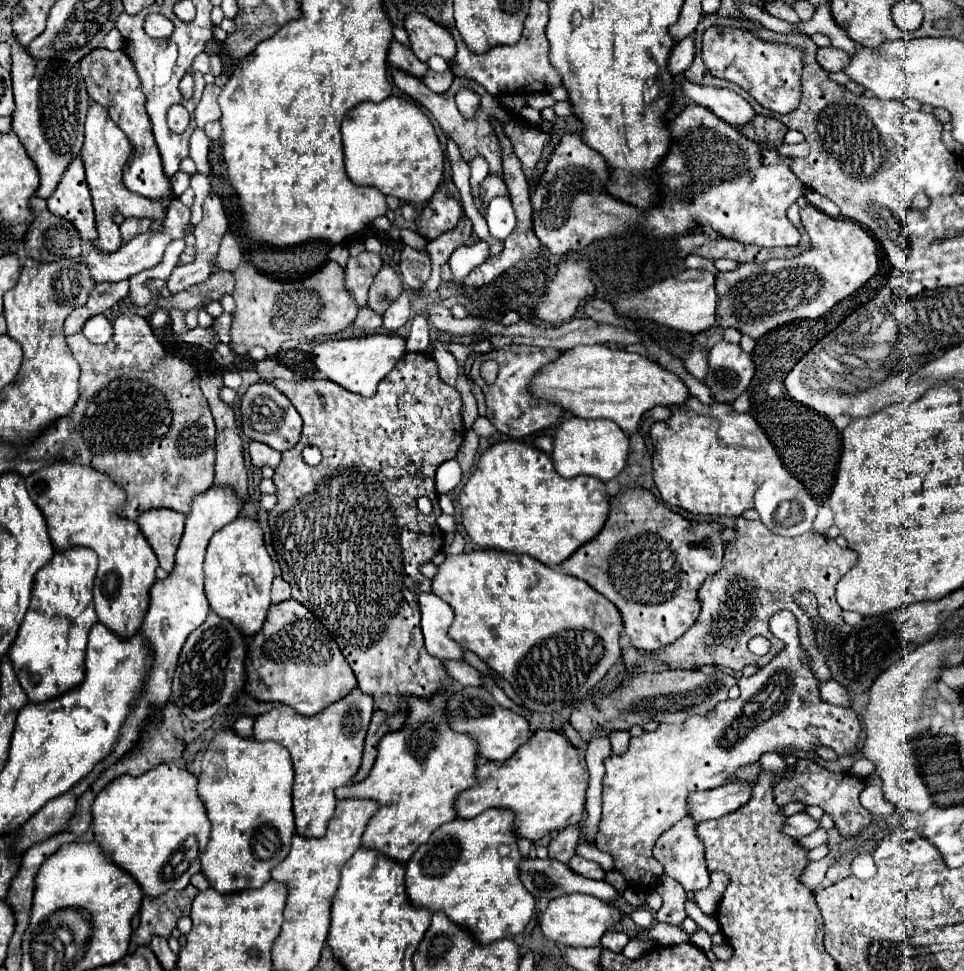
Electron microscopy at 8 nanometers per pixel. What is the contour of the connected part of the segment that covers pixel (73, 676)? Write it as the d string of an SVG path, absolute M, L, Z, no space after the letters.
M74 546L56 550L52 560L36 574L30 608L20 624L18 636L10 646L10 660L20 686L30 702L58 698L84 678L84 654L88 632L98 620L92 600L92 586L98 568L94 550Z

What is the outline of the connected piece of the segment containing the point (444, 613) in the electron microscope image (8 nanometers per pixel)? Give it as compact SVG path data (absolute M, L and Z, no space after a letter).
M420 594L418 604L422 612L422 632L428 654L440 660L462 660L462 648L448 636L448 628L454 620L450 606L436 594Z

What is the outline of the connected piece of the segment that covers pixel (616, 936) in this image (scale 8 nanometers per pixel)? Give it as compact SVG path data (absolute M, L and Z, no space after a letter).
M606 932L602 936L602 946L612 952L621 953L629 940L624 932Z

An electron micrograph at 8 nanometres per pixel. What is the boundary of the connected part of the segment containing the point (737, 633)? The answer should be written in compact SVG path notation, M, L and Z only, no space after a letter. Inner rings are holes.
M742 516L736 520L736 532L738 538L730 542L724 552L722 570L710 576L700 588L702 612L698 622L680 640L658 650L656 660L666 662L672 668L688 670L696 670L702 664L720 664L732 670L742 670L746 664L766 666L784 648L784 642L770 632L768 620L780 610L790 610L800 624L800 642L808 650L812 664L818 666L812 668L812 672L820 680L830 680L832 672L828 670L824 654L820 654L820 648L814 640L814 622L800 606L778 604L778 594L780 598L792 602L794 592L808 590L818 600L820 618L830 626L842 626L844 620L842 608L836 602L836 584L842 578L842 574L846 574L856 564L858 554L850 548L840 548L834 540L826 538L824 534L808 532L802 536L786 538L768 530L760 520L744 520ZM760 634L772 642L770 652L764 656L752 654L746 646L750 638Z

